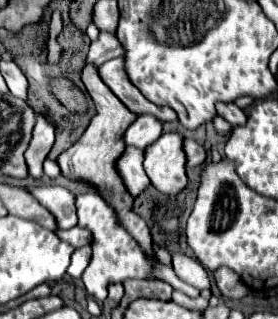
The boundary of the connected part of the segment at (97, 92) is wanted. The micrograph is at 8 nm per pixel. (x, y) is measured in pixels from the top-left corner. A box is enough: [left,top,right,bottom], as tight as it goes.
[57,65,157,261]

